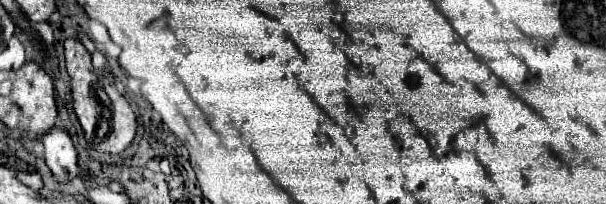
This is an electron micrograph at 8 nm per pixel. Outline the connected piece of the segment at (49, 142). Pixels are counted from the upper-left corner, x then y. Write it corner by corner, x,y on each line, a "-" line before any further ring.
55,124
47,134
41,136
41,142
45,146
45,162
55,178
61,182
73,178
77,174
77,150
71,134
61,124

